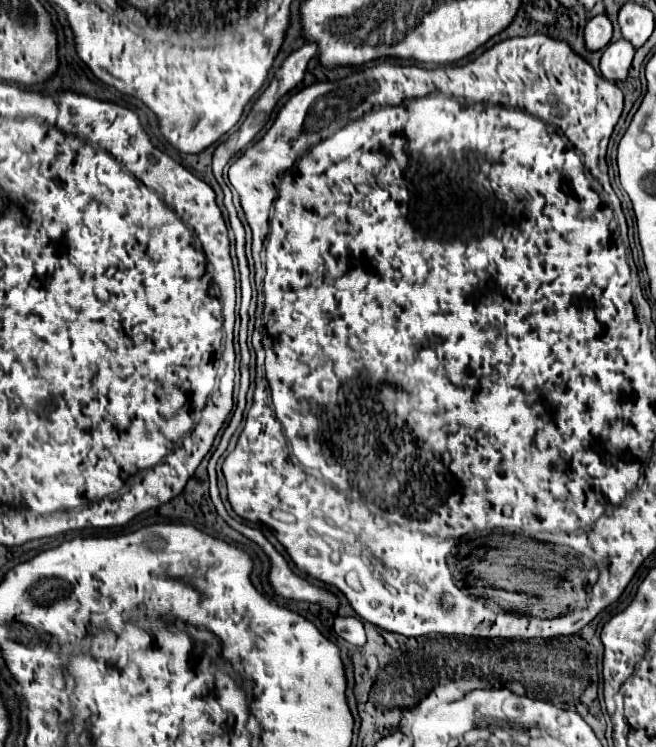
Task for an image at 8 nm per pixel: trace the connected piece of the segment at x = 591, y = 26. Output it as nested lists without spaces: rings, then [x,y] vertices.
[[[606,15],[592,17],[584,27],[584,47],[590,53],[604,49],[610,37],[612,37],[612,23],[608,21]]]

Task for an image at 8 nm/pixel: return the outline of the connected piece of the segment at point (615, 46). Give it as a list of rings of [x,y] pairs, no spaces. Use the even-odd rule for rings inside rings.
[[[624,39],[610,43],[604,49],[602,59],[600,59],[600,75],[608,81],[624,81],[634,53],[636,53],[636,49]]]

